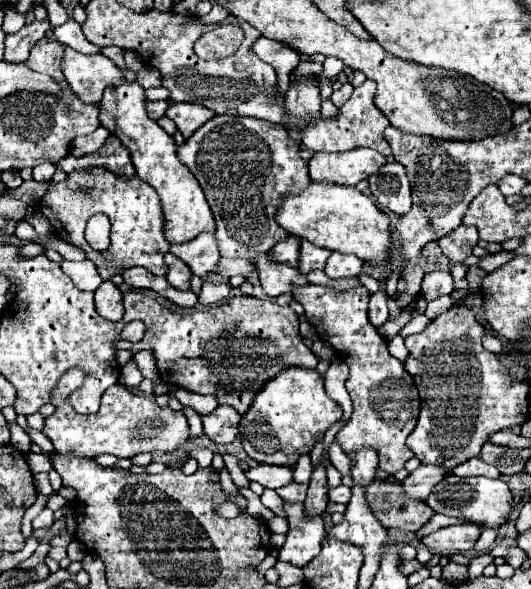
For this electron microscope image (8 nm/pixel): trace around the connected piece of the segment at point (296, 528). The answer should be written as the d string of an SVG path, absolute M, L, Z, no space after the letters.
M284 504L284 512L290 524L286 544L280 548L280 560L304 568L314 556L320 554L320 544L326 536L320 516L306 518L302 504Z

